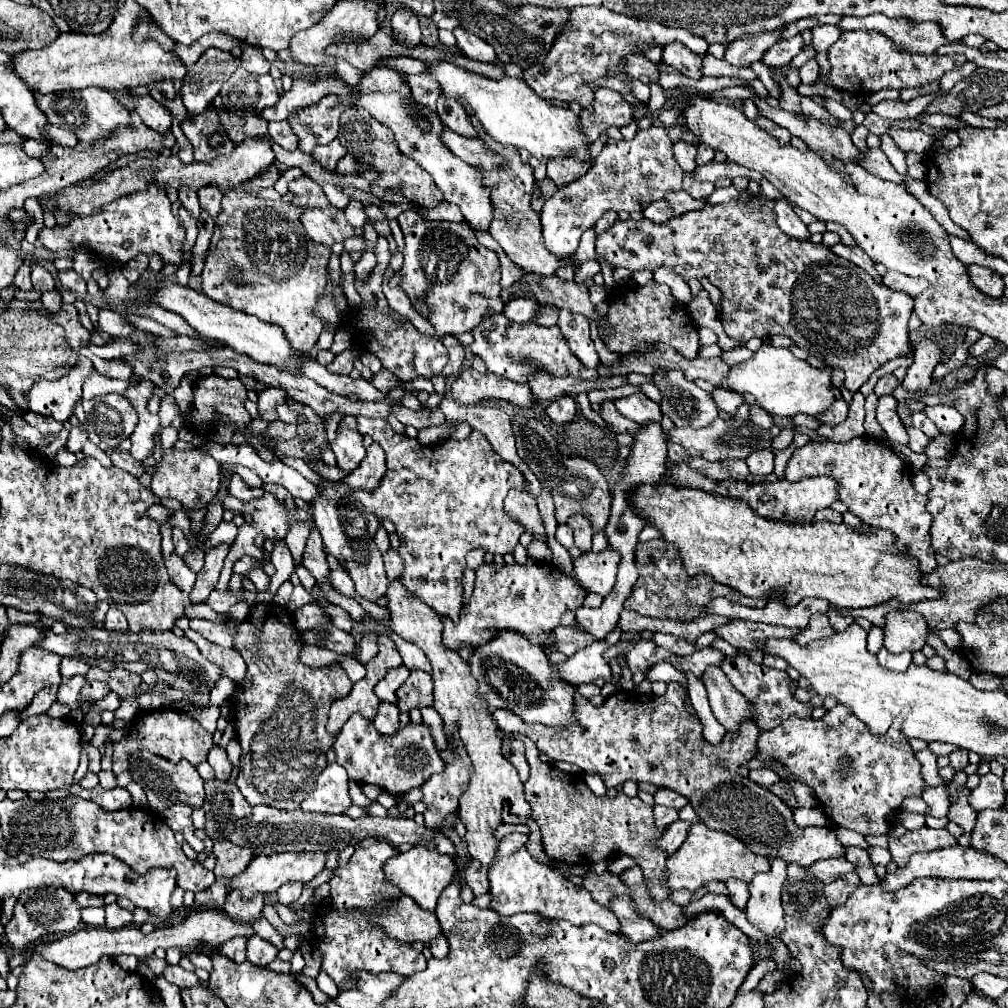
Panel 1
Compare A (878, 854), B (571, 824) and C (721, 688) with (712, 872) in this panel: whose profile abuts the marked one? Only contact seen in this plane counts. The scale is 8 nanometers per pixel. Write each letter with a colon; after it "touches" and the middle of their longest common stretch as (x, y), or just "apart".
A: apart
B: touches (666, 876)
C: apart

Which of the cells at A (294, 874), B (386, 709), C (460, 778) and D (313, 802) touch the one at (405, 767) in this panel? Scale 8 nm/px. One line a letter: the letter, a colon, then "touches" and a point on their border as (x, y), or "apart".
A: apart
B: touches (384, 733)
C: touches (437, 772)
D: touches (344, 768)

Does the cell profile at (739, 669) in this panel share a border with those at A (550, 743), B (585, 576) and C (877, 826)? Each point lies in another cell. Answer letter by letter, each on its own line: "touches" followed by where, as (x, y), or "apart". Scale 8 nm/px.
A: touches (757, 725)
B: apart
C: touches (785, 720)

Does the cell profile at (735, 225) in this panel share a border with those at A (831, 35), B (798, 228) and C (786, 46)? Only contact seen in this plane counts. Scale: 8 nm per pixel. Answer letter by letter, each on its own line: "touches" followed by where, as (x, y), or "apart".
A: apart
B: touches (782, 229)
C: apart

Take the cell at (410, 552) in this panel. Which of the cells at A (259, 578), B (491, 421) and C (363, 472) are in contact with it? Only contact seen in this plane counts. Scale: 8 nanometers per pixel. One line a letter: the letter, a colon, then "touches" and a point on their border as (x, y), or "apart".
A: apart
B: touches (501, 456)
C: touches (383, 474)

